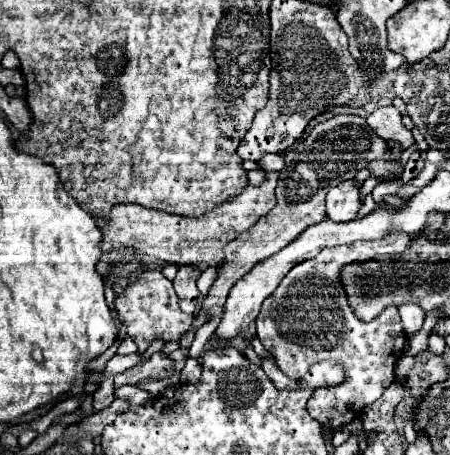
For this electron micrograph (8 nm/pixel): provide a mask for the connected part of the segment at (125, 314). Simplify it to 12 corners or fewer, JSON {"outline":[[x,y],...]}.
{"outline":[[146,271],[116,309],[144,353],[178,341],[194,315],[162,271]]}

